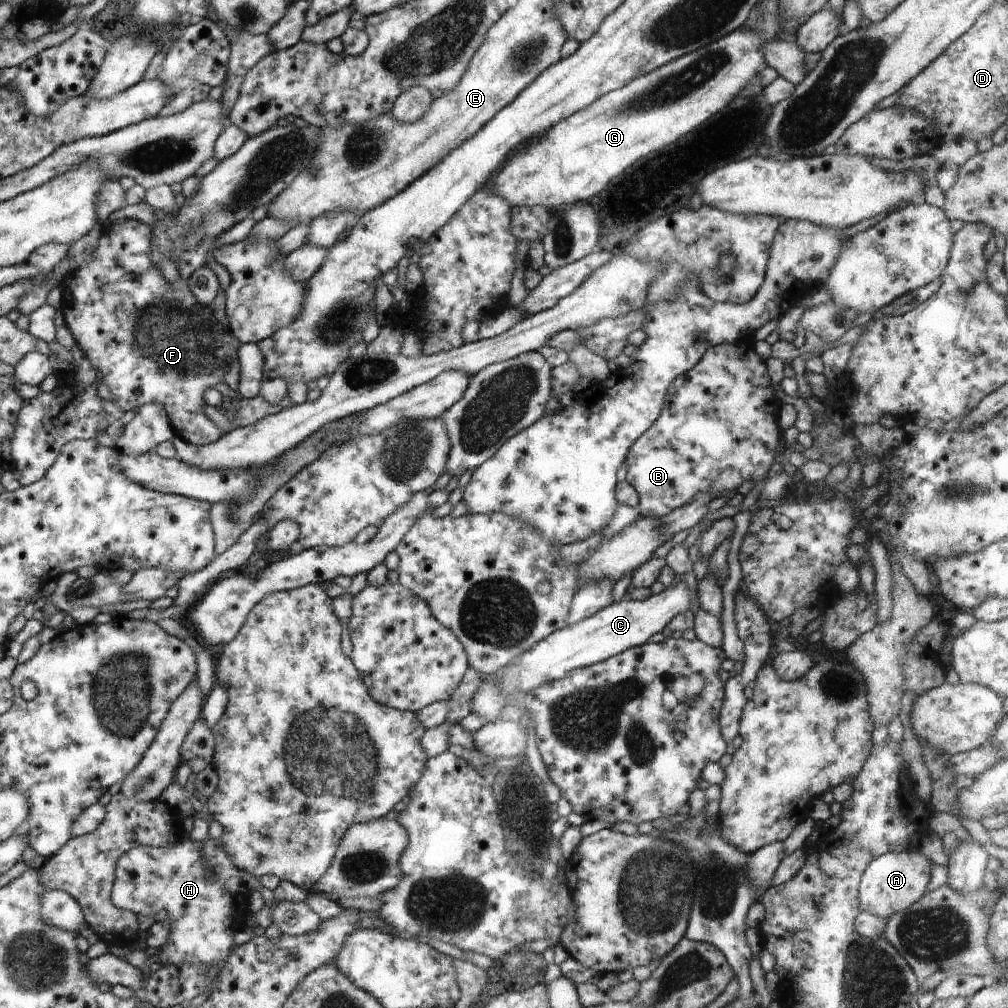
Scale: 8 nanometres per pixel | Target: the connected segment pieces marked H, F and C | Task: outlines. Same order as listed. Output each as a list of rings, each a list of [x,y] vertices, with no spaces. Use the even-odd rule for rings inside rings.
[[[184,836],[174,846],[136,846],[122,854],[121,860],[117,862],[116,876],[111,882],[112,893],[106,895],[106,898],[110,898],[114,906],[132,911],[138,917],[151,917],[154,922],[172,922],[168,942],[160,946],[160,953],[152,959],[162,964],[162,967],[204,964],[210,968],[214,964],[219,966],[220,962],[226,962],[235,946],[234,934],[246,926],[245,917],[250,913],[249,896],[253,890],[249,888],[248,893],[249,886],[240,880],[239,875],[240,870],[232,864],[232,858],[222,848],[221,838],[196,842],[189,836]]]
[[[128,218],[120,224],[112,222],[102,227],[94,258],[88,264],[78,265],[59,284],[62,293],[59,309],[75,344],[97,372],[97,383],[103,381],[108,385],[108,392],[123,411],[154,402],[166,411],[175,436],[197,447],[216,442],[224,432],[204,414],[204,392],[224,380],[227,372],[222,365],[229,363],[230,358],[237,358],[240,343],[230,328],[220,330],[222,327],[217,323],[213,325],[210,307],[194,300],[186,280],[178,278],[174,284],[164,280],[160,268],[150,260],[150,226]]]
[[[679,582],[676,586],[669,586],[663,592],[650,595],[642,601],[624,598],[622,601],[610,603],[610,606],[602,608],[600,612],[584,618],[582,622],[570,624],[553,632],[534,644],[530,650],[520,654],[514,662],[506,664],[502,670],[498,670],[495,675],[500,678],[500,684],[492,684],[492,679],[484,677],[483,684],[480,684],[478,692],[472,698],[472,712],[482,718],[486,718],[488,723],[496,722],[500,719],[500,714],[504,707],[504,698],[516,696],[520,692],[526,692],[527,696],[536,690],[538,686],[546,682],[556,682],[568,676],[576,668],[584,668],[602,662],[607,658],[616,656],[629,648],[642,646],[650,640],[650,636],[656,632],[662,632],[666,624],[681,612],[686,612],[692,608],[696,602],[697,590],[692,590],[685,582]]]

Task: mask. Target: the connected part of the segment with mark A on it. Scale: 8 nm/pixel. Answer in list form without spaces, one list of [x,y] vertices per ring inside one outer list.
[[[919,850],[900,854],[886,852],[874,858],[861,876],[858,888],[858,906],[861,911],[854,920],[854,930],[864,938],[876,940],[884,937],[884,929],[890,916],[906,910],[922,898],[930,882],[930,868],[932,863]]]

